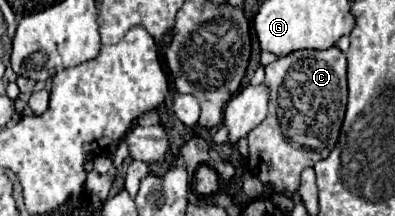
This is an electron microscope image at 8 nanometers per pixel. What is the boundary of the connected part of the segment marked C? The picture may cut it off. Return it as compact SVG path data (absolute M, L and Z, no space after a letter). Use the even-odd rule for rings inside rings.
M336 48L328 50L300 50L288 56L280 56L276 62L266 66L266 80L270 88L270 112L262 124L248 134L248 166L258 168L262 184L272 184L272 190L292 196L300 186L300 174L304 168L312 168L318 160L328 158L338 142L338 134L346 112L346 56Z

